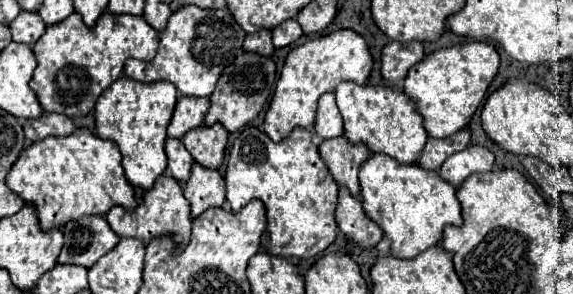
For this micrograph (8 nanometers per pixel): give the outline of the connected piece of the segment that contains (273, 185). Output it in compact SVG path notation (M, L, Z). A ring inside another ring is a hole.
M247 125L241 129L229 151L225 185L227 201L235 213L239 213L251 199L263 201L267 211L263 251L269 255L311 259L335 241L335 205L339 187L321 161L309 129L295 127L287 139L273 143L263 131Z

